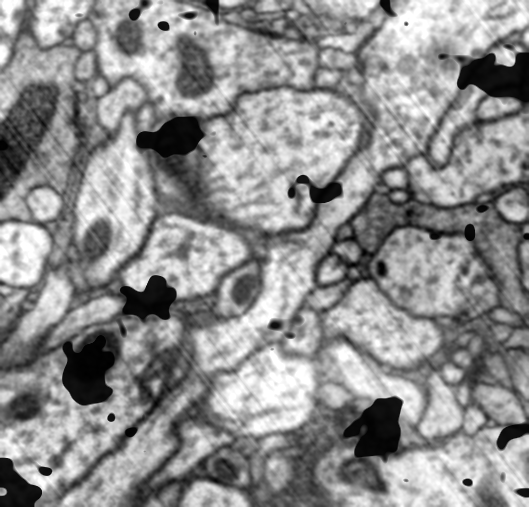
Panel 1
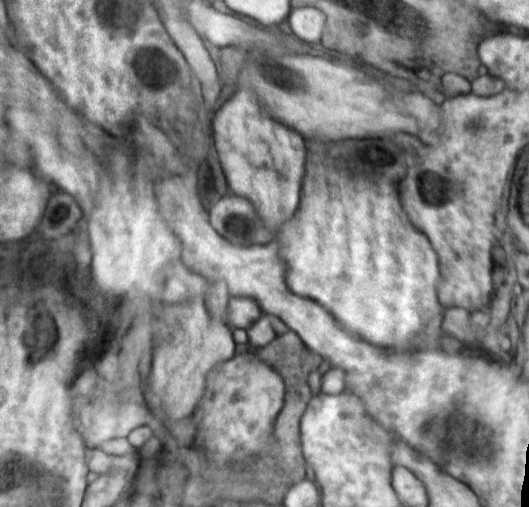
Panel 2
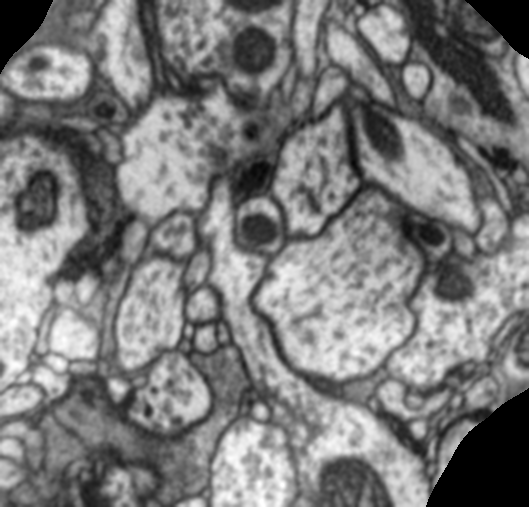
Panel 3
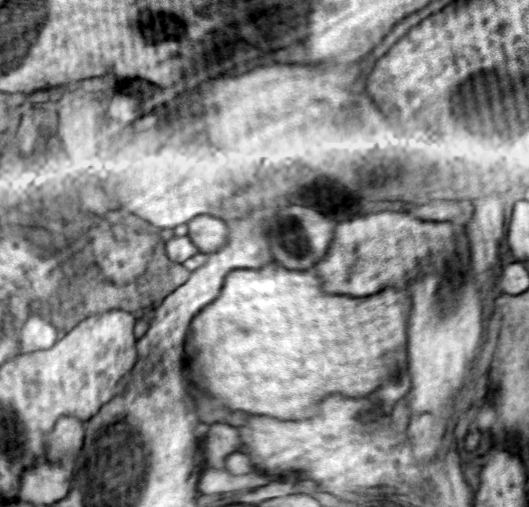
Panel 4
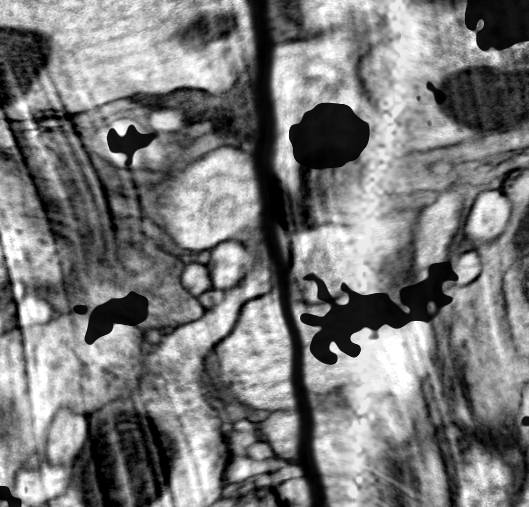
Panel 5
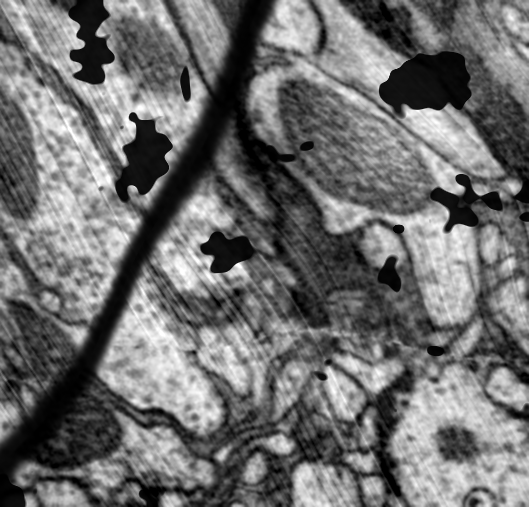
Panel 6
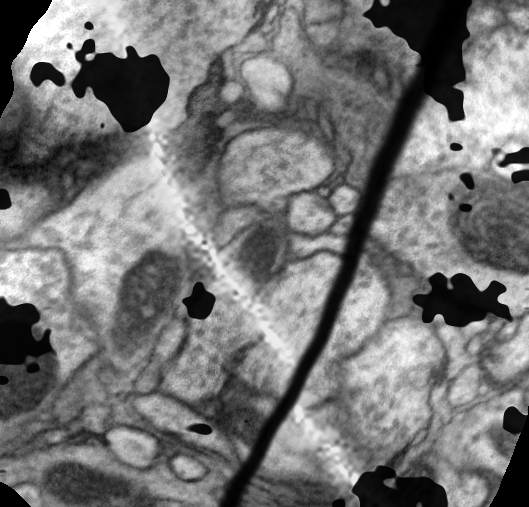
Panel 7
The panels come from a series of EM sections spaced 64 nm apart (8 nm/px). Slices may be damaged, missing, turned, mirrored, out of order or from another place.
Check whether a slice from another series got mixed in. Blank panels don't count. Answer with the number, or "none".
6

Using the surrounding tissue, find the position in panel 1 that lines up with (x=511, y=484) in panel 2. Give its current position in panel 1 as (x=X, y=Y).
(x=486, y=5)

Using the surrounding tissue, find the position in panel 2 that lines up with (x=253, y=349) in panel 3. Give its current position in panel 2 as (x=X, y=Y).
(x=308, y=327)

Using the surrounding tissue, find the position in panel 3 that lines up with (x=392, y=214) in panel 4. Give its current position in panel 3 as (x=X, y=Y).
(x=294, y=142)

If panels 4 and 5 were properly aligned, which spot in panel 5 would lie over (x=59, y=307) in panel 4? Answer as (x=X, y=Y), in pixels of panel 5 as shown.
(x=57, y=286)

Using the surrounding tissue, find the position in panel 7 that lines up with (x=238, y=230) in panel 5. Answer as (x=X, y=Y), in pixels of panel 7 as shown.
(x=281, y=195)

